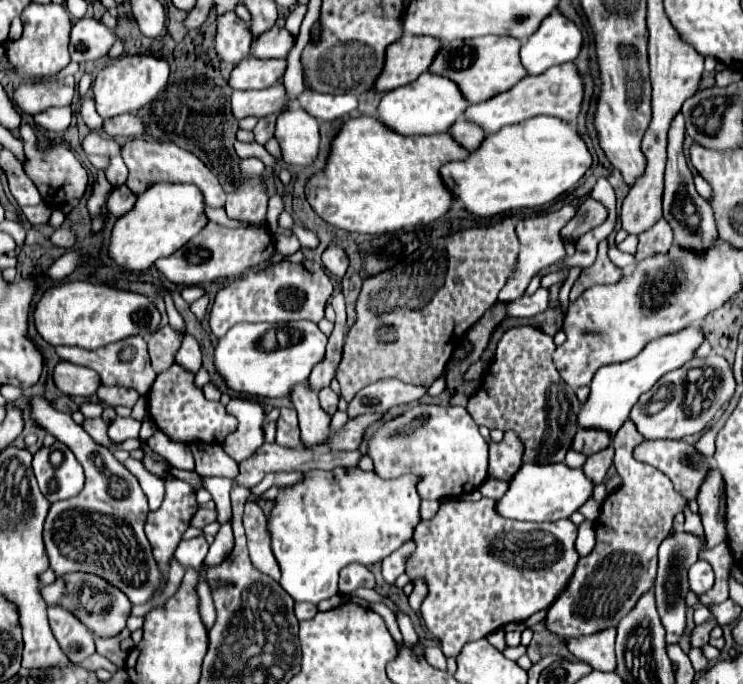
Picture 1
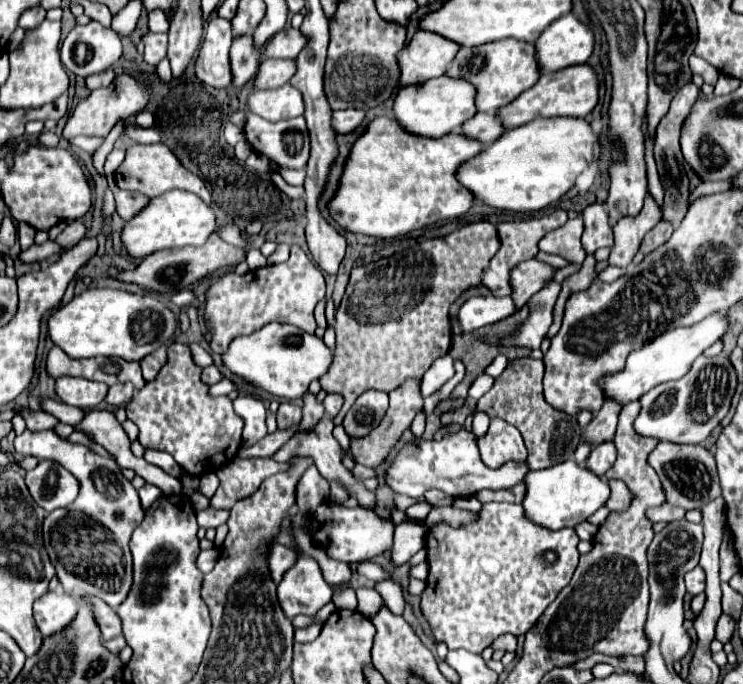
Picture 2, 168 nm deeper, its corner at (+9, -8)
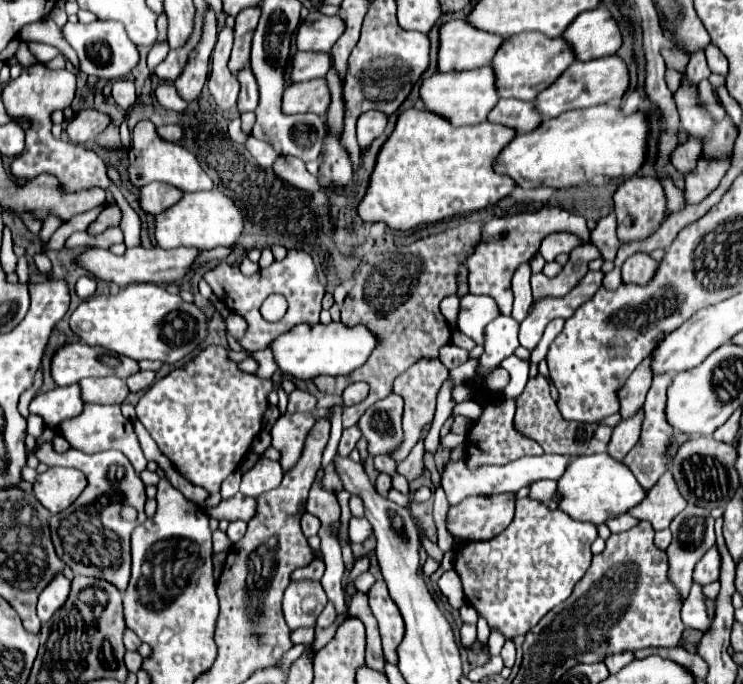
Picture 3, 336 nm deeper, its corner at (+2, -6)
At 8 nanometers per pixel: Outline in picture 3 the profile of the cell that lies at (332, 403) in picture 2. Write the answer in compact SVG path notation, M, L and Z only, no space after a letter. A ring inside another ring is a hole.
M351 383L351 385L343 391L343 399L345 399L345 407L355 405L355 403L359 403L359 401L363 399L363 391L361 391L357 385Z

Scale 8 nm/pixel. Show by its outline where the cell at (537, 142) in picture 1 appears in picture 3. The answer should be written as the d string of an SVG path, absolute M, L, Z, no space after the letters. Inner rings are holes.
M595 105L545 119L535 131L517 135L495 159L495 171L507 173L519 187L573 187L595 175L633 177L647 159L647 113L625 115L615 105Z

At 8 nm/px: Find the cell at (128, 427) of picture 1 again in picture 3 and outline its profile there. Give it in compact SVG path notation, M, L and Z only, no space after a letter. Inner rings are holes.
M85 405L83 413L79 417L71 417L67 421L61 421L57 429L69 441L69 445L73 449L79 449L83 453L99 453L99 451L107 451L107 449L117 449L131 461L131 465L135 467L137 473L141 473L147 467L147 459L143 457L143 451L139 447L137 435L133 431L133 423L121 415L119 405L109 405L109 407Z

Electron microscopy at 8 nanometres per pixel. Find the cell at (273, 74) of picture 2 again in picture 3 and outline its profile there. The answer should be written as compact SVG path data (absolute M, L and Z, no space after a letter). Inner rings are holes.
M299 51L297 55L293 55L293 65L291 65L289 77L293 81L309 81L309 79L325 77L329 69L331 69L329 53Z

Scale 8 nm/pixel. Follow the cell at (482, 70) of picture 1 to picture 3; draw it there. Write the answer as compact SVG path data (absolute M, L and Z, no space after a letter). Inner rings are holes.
M517 33L507 37L507 41L501 45L495 59L491 61L491 67L497 75L497 87L501 97L535 101L537 93L547 89L573 63L575 63L575 53L563 37L549 39L543 37L543 33Z

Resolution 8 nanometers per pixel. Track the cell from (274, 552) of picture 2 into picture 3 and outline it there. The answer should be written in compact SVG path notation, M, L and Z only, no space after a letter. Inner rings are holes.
M313 559L313 561L311 561L311 565L307 565L307 567L303 567L303 569L297 569L297 571L293 571L291 579L293 579L293 581L301 581L301 579L321 581L321 577L323 577L323 571L325 571L325 565L323 565L323 561L319 561L319 559Z

